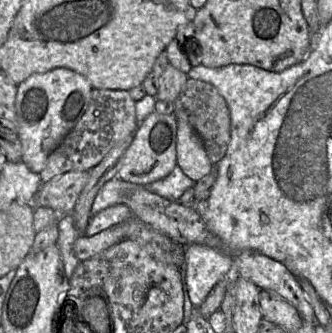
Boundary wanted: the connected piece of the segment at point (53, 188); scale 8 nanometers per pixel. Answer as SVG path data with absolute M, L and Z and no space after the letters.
M69 171L42 183L35 194L37 205L50 207L60 216L71 214L88 177L87 171Z

